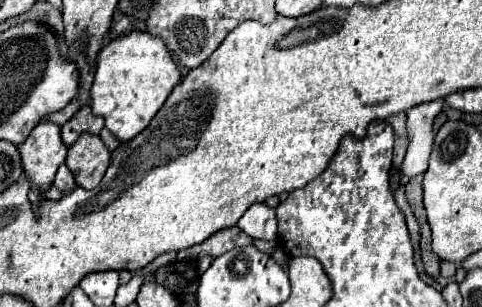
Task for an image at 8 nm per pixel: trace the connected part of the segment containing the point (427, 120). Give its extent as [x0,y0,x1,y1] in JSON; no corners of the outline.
[403,101,443,177]

